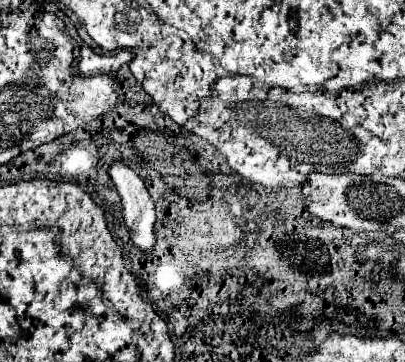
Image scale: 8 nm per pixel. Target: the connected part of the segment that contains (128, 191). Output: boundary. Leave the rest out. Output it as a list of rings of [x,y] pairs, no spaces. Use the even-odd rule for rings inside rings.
[[[112,163],[110,177],[122,199],[122,217],[132,235],[132,243],[140,251],[150,251],[156,243],[154,235],[154,203],[142,179],[122,163]]]

